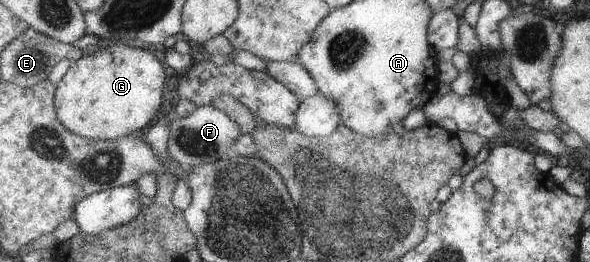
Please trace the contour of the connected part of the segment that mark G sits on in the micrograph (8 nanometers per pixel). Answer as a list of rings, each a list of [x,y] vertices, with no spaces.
[[[124,44],[115,45],[112,49],[99,47],[96,52],[70,64],[66,74],[57,83],[55,109],[59,121],[71,133],[97,141],[113,141],[119,137],[131,136],[153,123],[153,119],[157,119],[157,113],[161,111],[161,105],[165,101],[165,83],[165,65],[155,57],[155,53]]]

